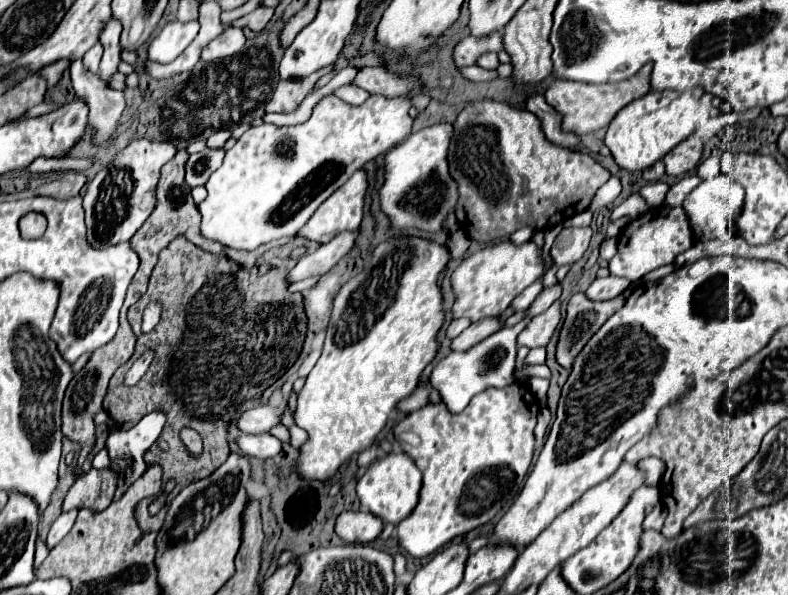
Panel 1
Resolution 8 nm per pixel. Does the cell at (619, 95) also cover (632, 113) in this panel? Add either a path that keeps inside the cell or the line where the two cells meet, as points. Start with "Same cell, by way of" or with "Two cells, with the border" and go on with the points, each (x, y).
Two cells, with the border (604, 130), (606, 127), (609, 127), (609, 124), (613, 121), (619, 110), (651, 92)

